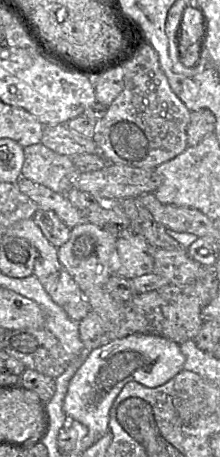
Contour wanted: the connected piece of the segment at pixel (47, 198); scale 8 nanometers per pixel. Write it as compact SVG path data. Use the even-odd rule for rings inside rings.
M26 178L17 181L20 191L36 203L38 209L53 211L70 229L83 223L82 216L66 195L52 191Z

